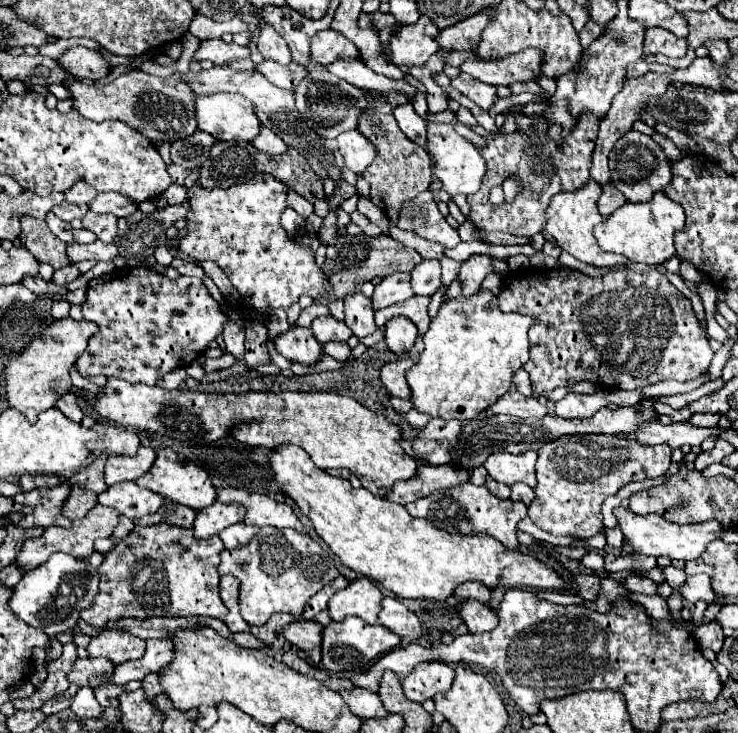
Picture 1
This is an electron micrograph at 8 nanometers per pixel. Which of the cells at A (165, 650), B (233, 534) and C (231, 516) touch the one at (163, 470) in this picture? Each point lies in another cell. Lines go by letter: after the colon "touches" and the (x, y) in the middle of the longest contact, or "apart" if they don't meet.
A: apart
B: apart
C: touches (207, 506)

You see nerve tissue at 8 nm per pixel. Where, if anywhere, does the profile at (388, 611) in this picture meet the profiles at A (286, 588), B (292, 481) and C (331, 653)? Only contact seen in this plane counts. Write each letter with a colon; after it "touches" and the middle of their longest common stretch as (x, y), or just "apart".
A: apart
B: touches (398, 597)
C: touches (392, 631)

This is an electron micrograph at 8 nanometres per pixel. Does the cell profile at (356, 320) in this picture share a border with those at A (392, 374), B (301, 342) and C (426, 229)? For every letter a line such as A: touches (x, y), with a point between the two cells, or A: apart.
A: apart
B: apart
C: apart

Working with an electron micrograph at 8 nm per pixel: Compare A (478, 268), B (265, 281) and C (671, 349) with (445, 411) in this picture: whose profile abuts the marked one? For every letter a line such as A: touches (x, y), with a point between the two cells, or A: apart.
A: touches (471, 294)
B: apart
C: touches (528, 330)

